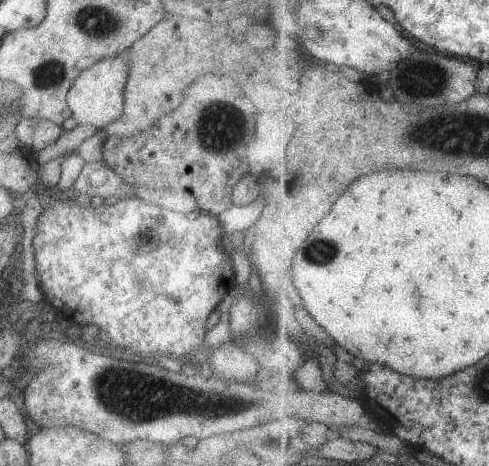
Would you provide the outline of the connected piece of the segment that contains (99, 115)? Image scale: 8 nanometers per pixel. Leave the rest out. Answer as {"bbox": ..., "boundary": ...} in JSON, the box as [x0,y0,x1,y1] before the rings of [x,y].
{"bbox":[67,57,127,130],"boundary":[[[121,57],[105,59],[92,64],[83,71],[71,87],[67,96],[72,117],[78,125],[93,125],[97,130],[103,130],[107,124],[116,122],[124,112],[124,89],[127,81],[127,65]]]}

